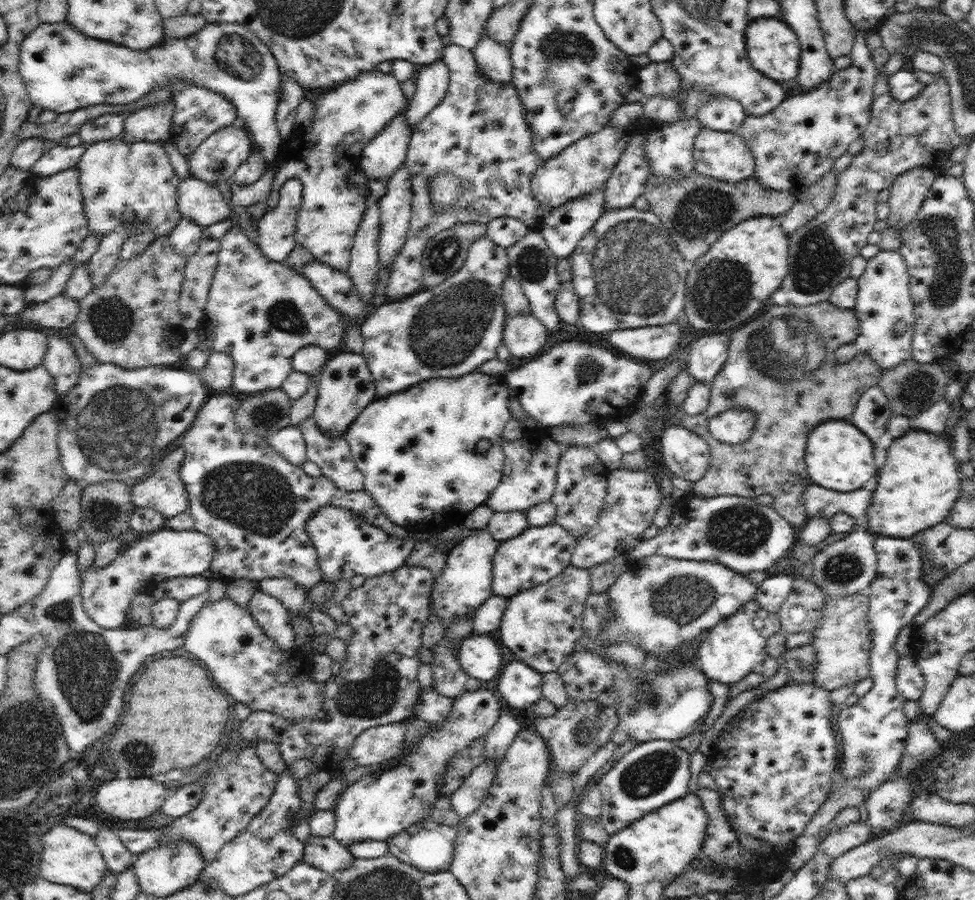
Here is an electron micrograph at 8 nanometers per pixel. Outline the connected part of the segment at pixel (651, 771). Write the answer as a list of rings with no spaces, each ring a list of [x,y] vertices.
[[[672,740],[642,741],[622,756],[597,784],[602,803],[599,819],[606,832],[614,834],[646,813],[655,811],[688,793],[689,756],[686,750],[679,748],[676,741]]]

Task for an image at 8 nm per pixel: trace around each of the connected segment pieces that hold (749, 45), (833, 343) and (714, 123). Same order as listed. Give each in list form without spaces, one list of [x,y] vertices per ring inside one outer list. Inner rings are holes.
[[[779,16],[751,19],[746,29],[746,50],[752,66],[776,82],[798,76],[801,46],[794,30]]]
[[[829,300],[799,307],[793,304],[772,306],[767,313],[764,306],[756,314],[752,324],[746,324],[736,332],[729,332],[728,358],[711,384],[708,409],[694,416],[681,410],[676,423],[704,438],[710,448],[711,461],[708,470],[702,479],[693,482],[692,494],[702,497],[734,495],[748,498],[770,494],[774,498],[771,507],[799,530],[808,520],[804,504],[806,488],[815,483],[809,477],[805,463],[805,448],[810,432],[815,426],[828,420],[850,421],[860,396],[866,388],[879,384],[883,370],[866,352],[856,354],[847,363],[836,363],[834,352],[842,345],[854,341],[860,334],[859,320],[853,309],[840,308]],[[735,407],[741,407],[755,415],[756,425],[752,429],[752,437],[743,443],[720,442],[708,432],[708,421]]]
[[[712,96],[706,102],[702,102],[696,119],[700,121],[702,127],[740,134],[746,116],[738,100],[728,96]]]

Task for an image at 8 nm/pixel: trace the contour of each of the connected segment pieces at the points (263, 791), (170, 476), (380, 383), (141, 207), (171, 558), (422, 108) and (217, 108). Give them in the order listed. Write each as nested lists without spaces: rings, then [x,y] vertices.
[[[254,746],[240,750],[238,761],[230,766],[216,764],[211,770],[205,772],[204,790],[198,806],[190,813],[180,816],[172,823],[158,829],[138,830],[124,828],[118,830],[118,836],[124,846],[134,855],[138,856],[144,851],[166,845],[170,841],[192,841],[200,851],[202,857],[210,861],[224,847],[226,842],[242,833],[248,823],[262,812],[268,804],[277,783],[277,774],[266,768],[257,758]]]
[[[178,442],[154,466],[153,472],[131,487],[132,502],[139,507],[152,507],[166,520],[189,510],[190,496],[180,478],[185,450]]]
[[[486,234],[482,237],[478,237],[476,241],[470,245],[468,254],[464,265],[454,273],[451,277],[448,277],[446,281],[440,283],[438,286],[431,288],[423,288],[418,293],[402,299],[400,301],[392,302],[380,302],[376,304],[376,312],[370,314],[364,323],[360,326],[361,335],[364,339],[364,349],[361,355],[364,357],[368,368],[370,369],[371,375],[373,376],[376,386],[375,398],[384,398],[388,394],[396,394],[396,392],[402,392],[402,390],[409,389],[410,386],[418,384],[418,382],[424,382],[430,379],[437,378],[456,378],[458,376],[464,376],[474,372],[484,362],[488,362],[493,358],[496,358],[496,350],[498,346],[503,342],[503,332],[506,316],[506,309],[503,303],[502,291],[503,284],[506,276],[509,275],[509,260],[507,257],[507,249],[496,245],[494,241],[491,241]]]
[[[121,136],[113,140],[85,144],[86,151],[76,166],[80,174],[80,187],[82,187],[83,208],[88,217],[89,233],[98,235],[100,240],[104,235],[112,233],[120,225],[132,226],[130,234],[140,231],[154,231],[154,236],[168,236],[172,229],[178,225],[181,213],[178,211],[178,182],[179,177],[174,172],[170,156],[164,150],[164,143],[154,142],[123,142]]]
[[[165,527],[142,537],[129,537],[122,549],[124,551],[106,567],[96,569],[92,564],[80,574],[84,611],[104,629],[114,630],[127,624],[130,602],[136,594],[151,592],[168,578],[200,575],[210,568],[214,558],[214,542],[194,528],[172,530]]]
[[[442,59],[424,65],[420,72],[416,72],[415,84],[414,96],[410,98],[404,113],[411,130],[446,96],[449,86],[448,65]]]
[[[174,79],[170,83],[175,109],[172,118],[170,142],[178,147],[185,158],[194,153],[199,145],[218,130],[238,122],[234,103],[222,93],[208,89],[205,86],[194,85],[184,79]]]

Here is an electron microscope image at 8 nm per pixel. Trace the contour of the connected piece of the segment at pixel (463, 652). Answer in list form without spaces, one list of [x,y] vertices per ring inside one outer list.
[[[488,633],[472,634],[457,650],[460,666],[472,678],[486,682],[498,677],[503,669],[502,652],[496,638]]]

